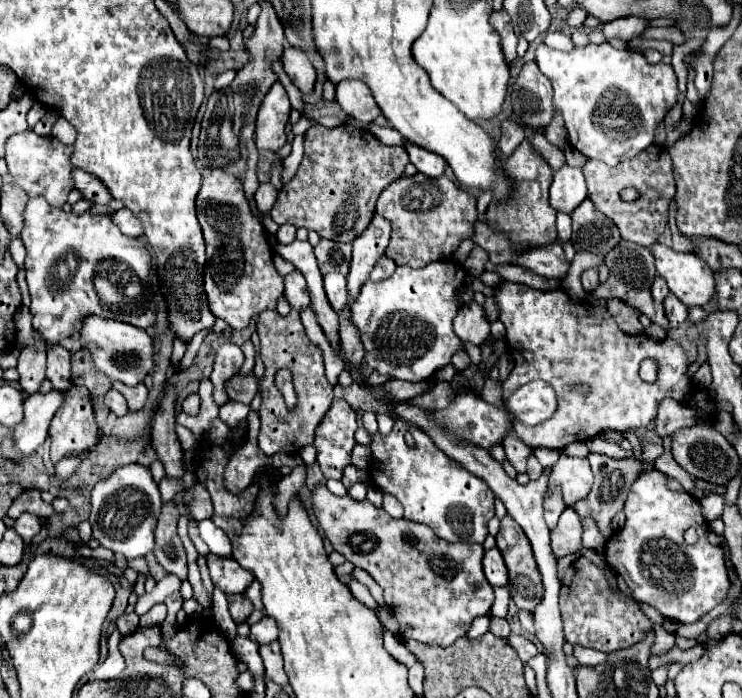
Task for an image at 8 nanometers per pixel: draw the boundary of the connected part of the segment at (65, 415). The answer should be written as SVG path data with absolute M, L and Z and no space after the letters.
M73 385L69 391L65 391L63 403L57 409L51 427L49 427L49 439L51 439L51 463L59 463L67 453L81 455L85 449L93 449L99 441L97 437L97 423L93 417L93 403L89 399L89 391L85 387Z

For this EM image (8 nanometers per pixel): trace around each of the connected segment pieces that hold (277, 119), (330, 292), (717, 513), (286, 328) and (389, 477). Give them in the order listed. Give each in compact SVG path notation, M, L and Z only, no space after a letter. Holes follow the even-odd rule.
M277 81L265 95L255 127L255 141L259 149L277 151L285 145L285 123L289 121L289 99L283 85Z
M331 271L325 275L325 291L335 311L341 311L341 307L345 307L345 299L347 299L345 285L347 285L345 275L341 275L339 271Z
M709 495L709 497L701 499L701 507L703 507L705 519L711 523L711 521L719 519L723 513L723 497L721 495Z
M291 309L287 317L281 317L277 311L259 313L257 333L261 341L259 355L265 365L263 377L257 381L261 391L259 449L267 457L271 457L285 447L285 439L289 437L287 441L291 441L291 447L293 447L291 451L297 453L301 447L313 443L313 433L333 403L333 387L327 383L323 373L323 353L305 335L303 323L299 319L299 311L295 309ZM279 369L289 369L293 373L293 385L297 393L297 405L293 411L289 411L289 407L285 405L281 391L277 391L275 395L275 375Z
M397 419L389 437L377 435L371 445L371 479L381 491L389 491L399 499L405 509L405 519L429 525L441 539L459 543L483 543L487 537L487 523L495 515L493 491L489 491L483 479L463 469L457 461L437 449L427 433L413 427L415 447L409 447L403 439L405 421Z

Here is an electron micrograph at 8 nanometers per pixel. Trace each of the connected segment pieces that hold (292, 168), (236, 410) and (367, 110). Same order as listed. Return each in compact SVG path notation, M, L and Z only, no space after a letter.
M295 135L293 151L291 151L291 155L287 159L283 159L283 167L285 167L283 169L283 183L287 183L295 175L295 171L297 171L297 167L301 163L301 157L303 157L303 135Z
M229 401L225 403L221 409L219 409L219 419L229 427L237 427L241 421L245 421L249 413L249 405L243 405L243 403L235 403L235 401Z
M341 81L335 99L349 117L363 123L373 123L373 119L381 115L371 91L361 81Z

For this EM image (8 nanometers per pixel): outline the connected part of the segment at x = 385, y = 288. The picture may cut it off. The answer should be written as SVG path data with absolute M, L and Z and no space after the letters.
M435 261L423 269L413 269L409 265L399 265L395 273L383 281L367 281L361 289L357 301L351 309L351 321L359 331L359 337L365 347L365 363L371 371L379 375L391 375L393 379L403 381L427 381L437 369L451 361L451 355L457 349L463 349L463 341L453 333L451 321L459 311L457 295L465 281L463 267L453 261Z

